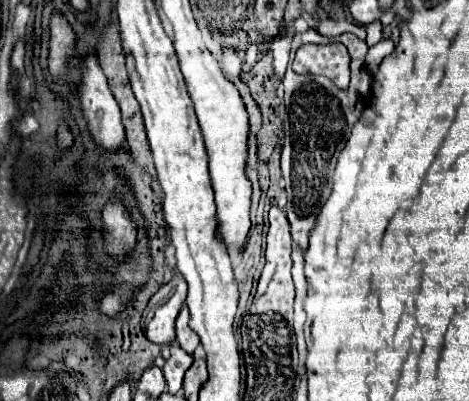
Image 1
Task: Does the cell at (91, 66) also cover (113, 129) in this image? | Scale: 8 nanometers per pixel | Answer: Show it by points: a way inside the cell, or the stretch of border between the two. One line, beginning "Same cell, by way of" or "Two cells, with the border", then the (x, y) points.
Same cell, by way of (93, 95), (114, 119)

